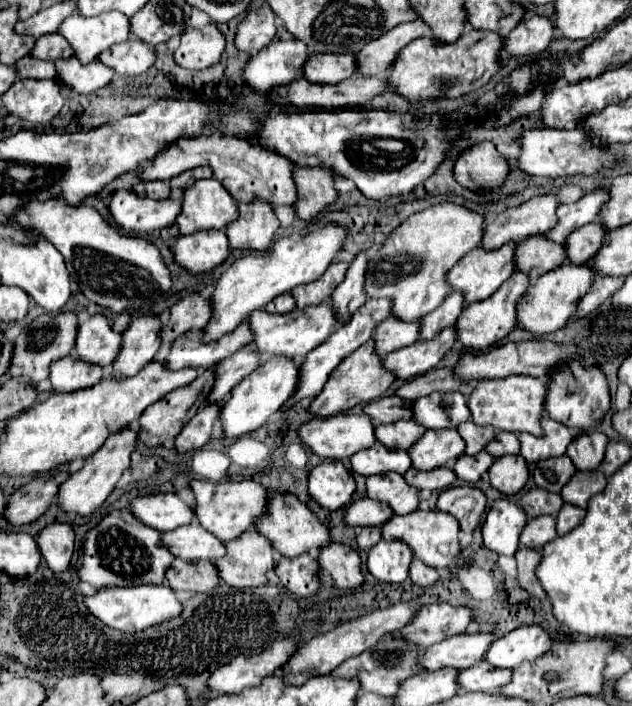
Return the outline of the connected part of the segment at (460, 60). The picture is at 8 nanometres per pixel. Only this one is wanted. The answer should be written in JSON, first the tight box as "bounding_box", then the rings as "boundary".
{"bounding_box":[386,30,504,100],"boundary":[[[466,30],[456,42],[430,42],[430,36],[422,36],[406,46],[396,64],[392,74],[386,78],[388,90],[402,94],[408,100],[428,100],[428,98],[460,98],[462,94],[476,92],[478,88],[486,86],[502,68],[498,62],[500,50],[504,46],[504,38],[488,32],[488,30]]]}

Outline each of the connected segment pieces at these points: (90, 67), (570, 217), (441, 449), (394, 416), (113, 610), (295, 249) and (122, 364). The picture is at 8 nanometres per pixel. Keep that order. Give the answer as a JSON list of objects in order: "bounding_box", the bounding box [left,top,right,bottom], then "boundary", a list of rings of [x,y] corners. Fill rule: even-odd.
[{"bounding_box":[56,56,114,94],"boundary":[[[74,56],[66,58],[66,60],[60,58],[56,62],[56,70],[58,70],[60,80],[80,94],[94,92],[94,90],[106,86],[114,78],[114,70],[110,70],[108,66],[102,66],[102,62],[98,62],[98,58],[86,66],[82,66],[82,62],[78,62],[78,58],[74,58]]]},{"bounding_box":[548,188,610,242],"boundary":[[[596,188],[584,194],[578,202],[562,204],[558,208],[558,224],[548,232],[548,238],[554,242],[564,242],[576,228],[590,222],[598,222],[602,204],[606,204],[610,198],[608,194],[608,188]]]},{"bounding_box":[408,430,464,470],"boundary":[[[426,430],[420,442],[410,446],[408,454],[416,470],[432,470],[452,464],[464,452],[464,440],[456,430]]]},{"bounding_box":[362,396,412,424],"boundary":[[[388,396],[388,398],[378,398],[370,404],[366,404],[362,408],[364,414],[370,416],[370,420],[374,424],[390,424],[402,418],[412,418],[412,410],[410,404],[406,404],[402,398],[398,396]]]},{"bounding_box":[84,584,182,632],"boundary":[[[142,584],[142,586],[108,586],[108,590],[96,590],[92,596],[84,596],[86,608],[90,614],[94,614],[98,620],[102,620],[106,626],[122,630],[122,632],[138,632],[152,624],[170,620],[180,614],[182,604],[174,596],[174,592],[168,586],[154,586],[154,584]]]},{"bounding_box":[206,222,348,342],"boundary":[[[328,222],[316,232],[308,232],[304,238],[278,238],[274,246],[266,252],[252,252],[240,260],[236,260],[218,280],[212,294],[212,312],[216,322],[208,322],[206,342],[220,338],[222,334],[232,332],[248,314],[264,308],[278,294],[290,292],[294,286],[314,282],[324,274],[324,270],[334,262],[334,258],[342,252],[344,242],[348,238],[348,228],[336,222]]]},{"bounding_box":[112,314,160,378],"boundary":[[[138,314],[132,318],[124,332],[122,350],[114,362],[112,374],[118,378],[138,374],[148,362],[154,360],[160,348],[160,316]]]}]

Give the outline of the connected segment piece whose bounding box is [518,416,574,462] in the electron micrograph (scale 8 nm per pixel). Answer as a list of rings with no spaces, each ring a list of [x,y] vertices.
[[[542,418],[542,438],[532,434],[518,434],[520,440],[520,456],[526,462],[538,462],[544,458],[562,456],[566,452],[566,446],[572,442],[574,432],[560,422],[554,422],[552,418]]]

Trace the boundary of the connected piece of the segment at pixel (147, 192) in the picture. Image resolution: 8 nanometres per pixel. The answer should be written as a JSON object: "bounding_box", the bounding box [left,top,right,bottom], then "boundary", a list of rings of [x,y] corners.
{"bounding_box":[132,180,170,200],"boundary":[[[150,180],[150,182],[140,182],[132,188],[138,196],[142,198],[152,198],[152,200],[166,200],[170,196],[170,186],[166,186],[160,180]]]}

